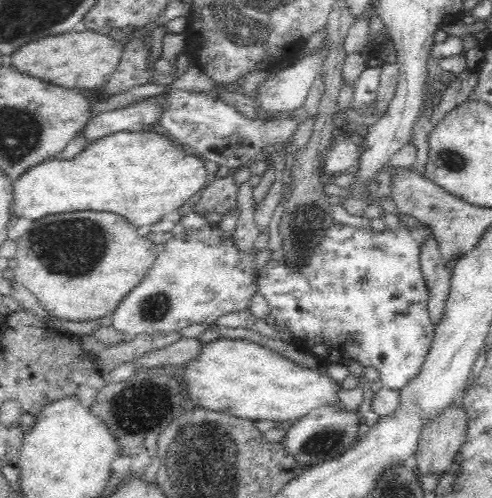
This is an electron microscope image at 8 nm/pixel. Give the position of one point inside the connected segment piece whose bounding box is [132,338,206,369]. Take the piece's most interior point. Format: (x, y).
(179, 353)

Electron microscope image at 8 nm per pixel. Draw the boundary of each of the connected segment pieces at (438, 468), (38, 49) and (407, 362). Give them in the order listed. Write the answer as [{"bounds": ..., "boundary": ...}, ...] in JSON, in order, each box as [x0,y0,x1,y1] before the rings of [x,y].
[{"bounds":[411,405,467,477],"boundary":[[[450,405],[436,419],[424,424],[424,430],[411,459],[420,477],[445,476],[445,470],[454,462],[454,456],[467,441],[467,421],[462,407]]]},{"bounds":[12,30,124,90],"boundary":[[[74,30],[54,36],[47,36],[21,46],[12,54],[12,66],[39,80],[53,83],[62,88],[72,90],[98,89],[111,80],[111,74],[117,69],[124,45],[115,38],[108,36],[106,32]]]},{"bounds":[257,223,433,390],"boundary":[[[334,223],[326,230],[324,238],[320,240],[318,246],[312,249],[308,264],[299,267],[286,267],[284,261],[276,262],[270,259],[257,274],[260,293],[266,298],[270,306],[270,315],[276,319],[276,325],[288,329],[294,335],[293,342],[301,351],[320,360],[345,366],[350,360],[356,360],[356,362],[360,362],[363,368],[373,367],[379,373],[378,380],[382,387],[399,390],[404,384],[408,384],[412,378],[417,376],[433,340],[433,323],[430,321],[427,310],[429,300],[427,281],[422,276],[420,261],[418,261],[420,246],[424,244],[426,236],[431,233],[432,229],[426,225],[420,226],[417,230],[410,230],[402,223],[402,226],[396,230],[387,228],[383,232],[374,232],[369,228],[358,229],[341,223]]]}]

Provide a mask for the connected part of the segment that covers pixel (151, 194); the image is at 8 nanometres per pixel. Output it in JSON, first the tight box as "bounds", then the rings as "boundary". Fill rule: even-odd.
{"bounds":[11,131,207,228],"boundary":[[[120,131],[88,143],[82,152],[70,160],[50,159],[28,168],[13,181],[11,212],[31,221],[46,215],[76,210],[104,210],[124,216],[136,228],[154,224],[164,214],[183,206],[200,188],[207,185],[205,163],[194,155],[187,154],[172,143],[169,136],[151,131]]]}

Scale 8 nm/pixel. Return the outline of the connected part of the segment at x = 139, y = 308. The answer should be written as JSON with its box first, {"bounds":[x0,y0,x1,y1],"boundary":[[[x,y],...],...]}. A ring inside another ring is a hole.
{"bounds":[111,223,257,339],"boundary":[[[208,223],[199,231],[174,231],[173,237],[161,246],[160,253],[144,280],[124,296],[112,312],[111,328],[128,339],[133,339],[140,334],[152,336],[180,332],[192,324],[215,325],[232,312],[247,310],[252,296],[257,292],[257,282],[252,271],[252,257],[255,254],[255,250],[251,253],[238,251],[230,237],[222,239],[220,227],[215,223]]]}

